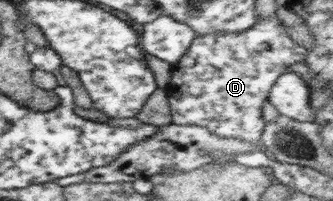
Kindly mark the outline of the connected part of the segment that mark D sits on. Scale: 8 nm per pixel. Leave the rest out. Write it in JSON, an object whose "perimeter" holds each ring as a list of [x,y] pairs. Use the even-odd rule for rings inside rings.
{"perimeter":[[[276,17],[258,18],[247,30],[233,34],[224,31],[193,37],[185,54],[171,65],[169,82],[165,88],[170,122],[180,126],[199,126],[219,138],[235,138],[253,145],[259,143],[265,128],[261,109],[275,79],[285,74],[287,66],[301,63],[306,50],[296,45]]]}

